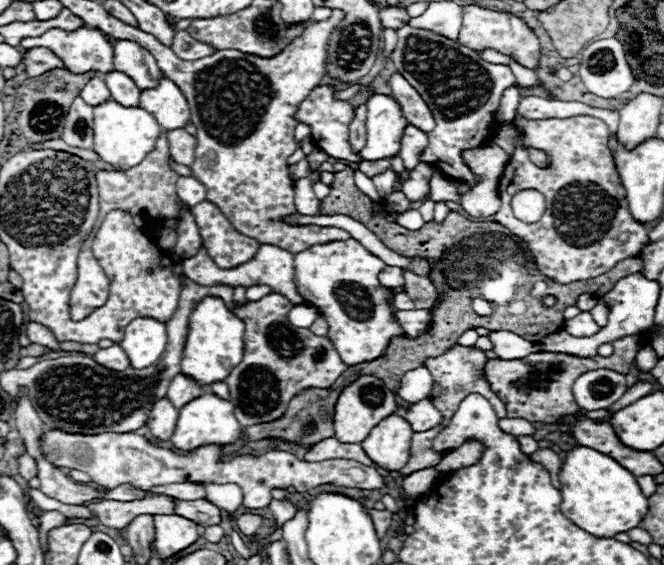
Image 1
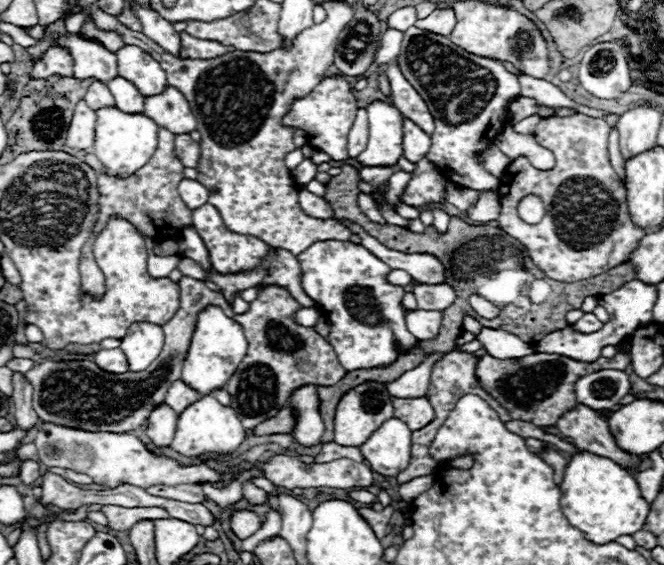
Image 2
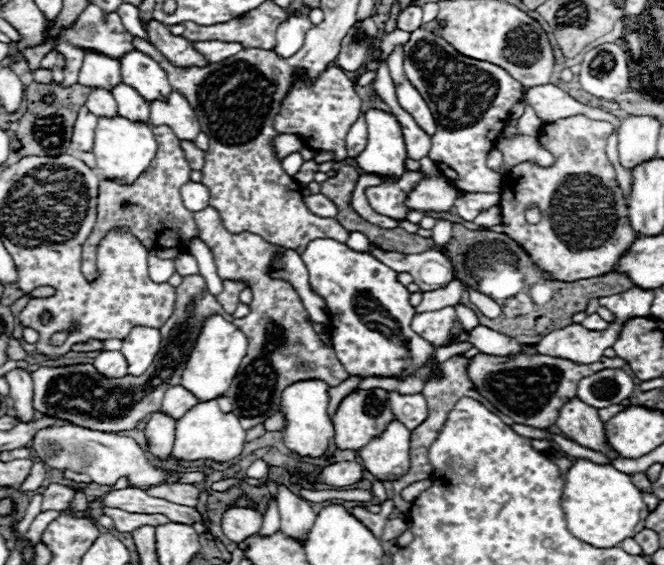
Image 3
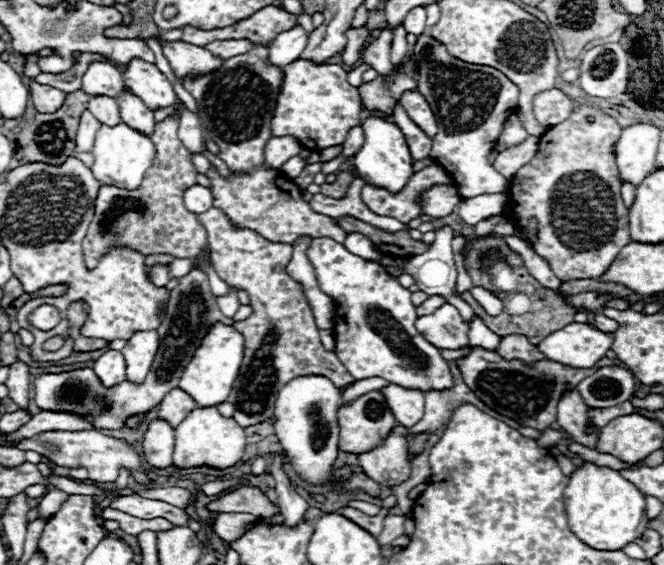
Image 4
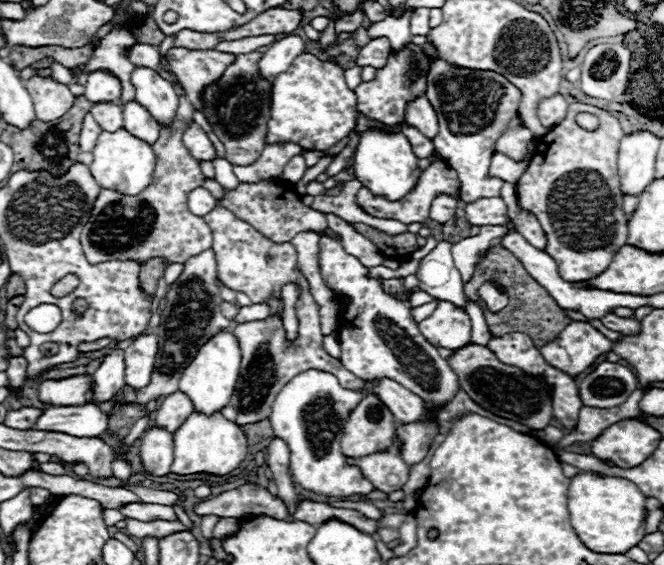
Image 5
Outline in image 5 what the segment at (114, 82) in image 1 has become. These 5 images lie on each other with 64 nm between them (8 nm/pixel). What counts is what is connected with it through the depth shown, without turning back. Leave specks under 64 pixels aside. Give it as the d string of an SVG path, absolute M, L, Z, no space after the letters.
M130 102L122 108L122 112L124 112L124 128L128 128L132 136L154 146L156 138L160 136L160 128L158 122L146 112L146 108L142 108L138 102Z

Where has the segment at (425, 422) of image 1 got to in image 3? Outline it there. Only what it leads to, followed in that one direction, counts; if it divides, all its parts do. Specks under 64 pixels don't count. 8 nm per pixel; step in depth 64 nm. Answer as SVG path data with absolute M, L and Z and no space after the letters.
M392 390L388 392L388 400L396 420L400 420L408 430L416 428L416 424L422 424L428 416L426 398L422 394L398 394Z

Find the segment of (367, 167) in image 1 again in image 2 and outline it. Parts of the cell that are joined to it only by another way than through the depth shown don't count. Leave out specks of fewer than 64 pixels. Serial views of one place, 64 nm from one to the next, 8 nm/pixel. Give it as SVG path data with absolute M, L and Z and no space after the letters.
M362 168L360 176L366 184L370 184L372 188L378 188L382 182L388 180L388 176L392 174L392 168Z

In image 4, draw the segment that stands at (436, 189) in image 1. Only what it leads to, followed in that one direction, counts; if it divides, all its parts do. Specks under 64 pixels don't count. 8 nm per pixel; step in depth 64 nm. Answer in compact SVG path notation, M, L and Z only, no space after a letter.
M492 194L492 196L476 196L476 200L462 200L458 204L458 214L460 218L466 222L466 224L478 224L480 220L488 220L492 216L506 216L504 210L506 210L506 204L508 200L504 198L504 194Z

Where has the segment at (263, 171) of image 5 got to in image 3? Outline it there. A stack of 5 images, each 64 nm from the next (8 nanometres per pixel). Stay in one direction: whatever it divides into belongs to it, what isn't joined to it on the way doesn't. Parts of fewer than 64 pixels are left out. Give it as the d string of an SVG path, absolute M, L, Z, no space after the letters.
M282 134L282 136L274 138L274 140L272 140L272 146L274 146L276 156L278 156L280 160L284 160L284 158L290 156L292 152L300 152L300 148L304 148L302 140L300 140L298 136L294 136L294 134Z

